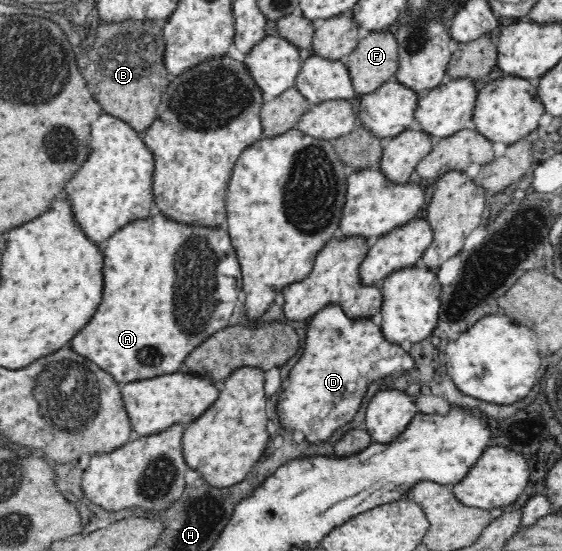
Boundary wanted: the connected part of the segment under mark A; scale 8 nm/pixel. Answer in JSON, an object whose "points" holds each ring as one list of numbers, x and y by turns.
{"points":[[161,212,156,215,142,216,140,220,136,217,134,220,127,221,105,242,104,280,106,280,106,288,104,288,104,300,102,300,98,312,92,316,92,320,82,328,82,332,78,332,78,336,72,338,72,348,78,354,82,354,82,356,90,358,92,362,96,362,98,366,106,368,106,372,112,374,120,383,182,369,186,356,192,352,193,348,196,348,202,340,206,340,206,336,210,336,212,332,216,332,216,330,224,328,226,324,230,324,230,314,236,306,238,293,243,288,243,276,238,257,237,255,234,256,235,248,233,244,230,244,226,228,210,228,210,226,204,226,204,224,174,220,173,217,166,216,165,213]]}

